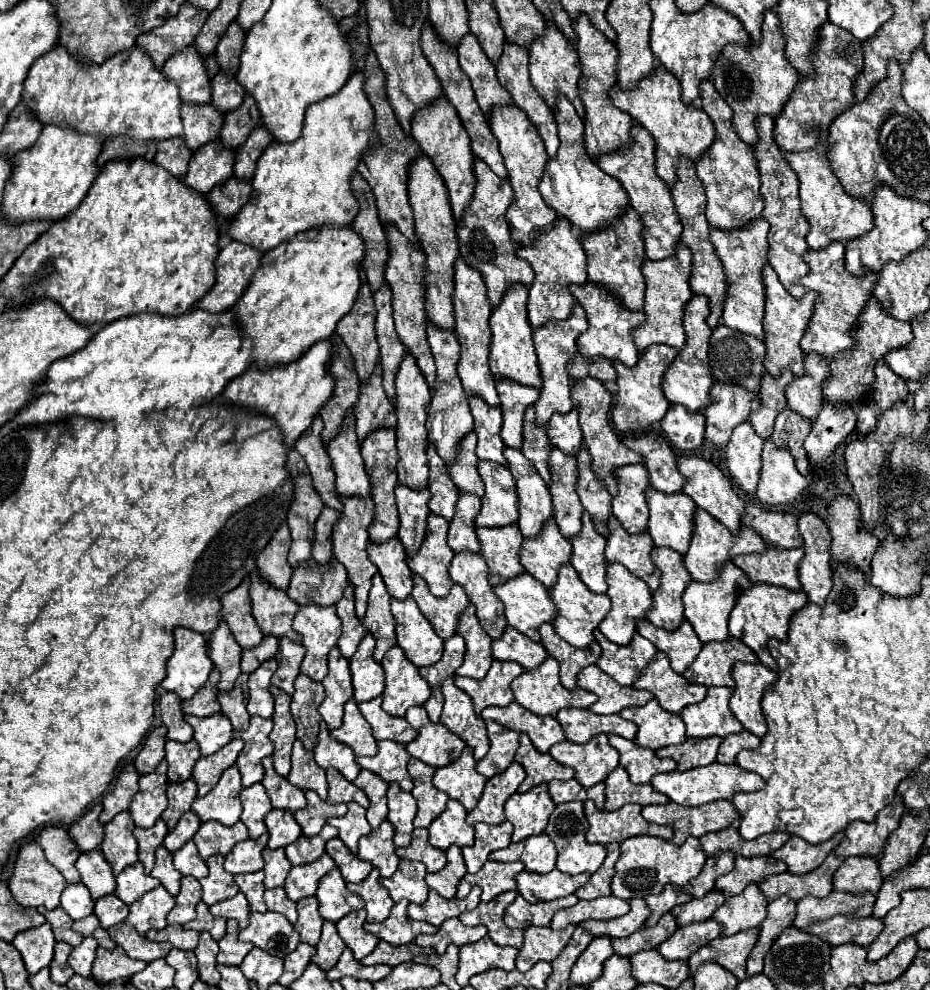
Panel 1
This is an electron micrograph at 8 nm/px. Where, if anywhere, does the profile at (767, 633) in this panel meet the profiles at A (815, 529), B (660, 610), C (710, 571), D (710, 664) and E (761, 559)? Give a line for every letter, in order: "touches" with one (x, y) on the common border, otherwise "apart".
A: touches (806, 594)
B: apart
C: apart
D: touches (748, 646)
E: touches (777, 586)

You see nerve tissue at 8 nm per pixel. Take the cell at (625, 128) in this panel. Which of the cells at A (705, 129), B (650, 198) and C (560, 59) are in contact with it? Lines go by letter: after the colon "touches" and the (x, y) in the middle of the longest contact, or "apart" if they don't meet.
A: touches (619, 108)
B: touches (623, 148)
C: touches (578, 82)

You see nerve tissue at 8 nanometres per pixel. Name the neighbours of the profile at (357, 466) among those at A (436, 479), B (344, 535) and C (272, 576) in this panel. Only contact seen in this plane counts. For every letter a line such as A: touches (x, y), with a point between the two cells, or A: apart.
A: apart
B: touches (355, 496)
C: apart

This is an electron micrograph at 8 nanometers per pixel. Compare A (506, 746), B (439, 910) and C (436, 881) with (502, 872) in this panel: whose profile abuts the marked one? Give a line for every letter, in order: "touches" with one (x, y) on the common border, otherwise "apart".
A: apart
B: touches (470, 891)
C: touches (457, 884)

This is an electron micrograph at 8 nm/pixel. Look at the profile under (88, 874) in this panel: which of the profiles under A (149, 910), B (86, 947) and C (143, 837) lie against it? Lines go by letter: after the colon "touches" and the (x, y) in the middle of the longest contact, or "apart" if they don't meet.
A: apart
B: apart
C: apart

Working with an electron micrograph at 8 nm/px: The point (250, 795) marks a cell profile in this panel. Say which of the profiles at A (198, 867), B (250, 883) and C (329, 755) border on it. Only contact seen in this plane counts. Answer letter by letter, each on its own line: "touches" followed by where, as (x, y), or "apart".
A: apart
B: apart
C: apart

